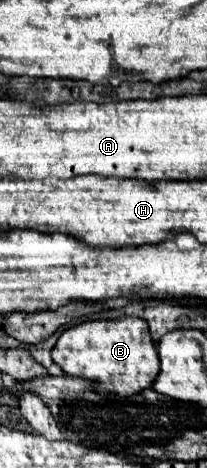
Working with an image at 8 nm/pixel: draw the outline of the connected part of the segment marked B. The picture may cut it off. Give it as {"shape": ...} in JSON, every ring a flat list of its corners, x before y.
{"shape":[[135,316,119,320,93,320,67,328,57,340,51,356,65,374,93,382,97,392,111,392,119,396,133,396,151,388,159,372,157,348,149,336,149,326,145,320]]}

